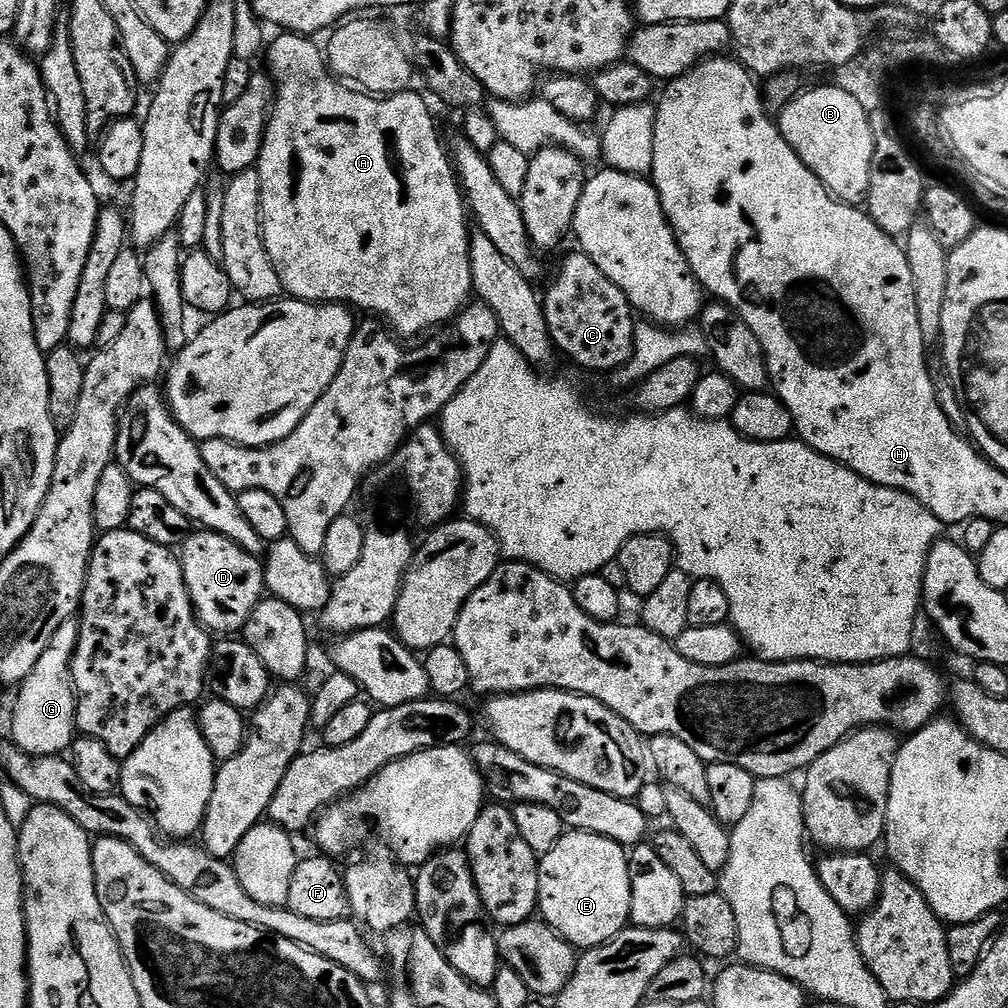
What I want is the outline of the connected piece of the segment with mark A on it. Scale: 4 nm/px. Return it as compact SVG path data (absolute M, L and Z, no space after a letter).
M280 34L280 37L273 44L271 41L266 48L266 68L276 89L276 99L272 102L272 111L268 117L260 159L256 162L255 170L262 182L260 221L270 262L274 262L274 270L278 270L278 278L289 297L311 300L314 304L342 304L353 310L361 308L364 314L375 314L396 334L409 332L416 336L419 332L431 333L453 320L473 295L468 245L470 216L466 211L464 193L454 165L446 151L445 141L440 141L436 120L422 97L415 96L412 90L405 90L394 96L381 98L341 82L330 71L321 45L319 48L312 40L315 39L304 34Z

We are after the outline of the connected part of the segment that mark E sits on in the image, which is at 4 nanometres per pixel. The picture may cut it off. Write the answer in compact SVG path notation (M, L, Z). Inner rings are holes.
M568 830L539 862L539 915L573 948L597 948L629 927L630 870L624 845L598 834Z

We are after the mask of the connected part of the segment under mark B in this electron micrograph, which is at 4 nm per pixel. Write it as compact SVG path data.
M835 86L829 88L816 88L813 92L808 90L801 91L800 95L787 104L786 107L779 109L778 123L780 133L790 142L794 154L802 158L806 167L815 174L822 186L836 199L844 204L860 206L867 201L868 191L870 190L870 166L874 158L874 134L870 130L868 121L869 111L862 108L862 104L851 94L846 94L845 90Z

